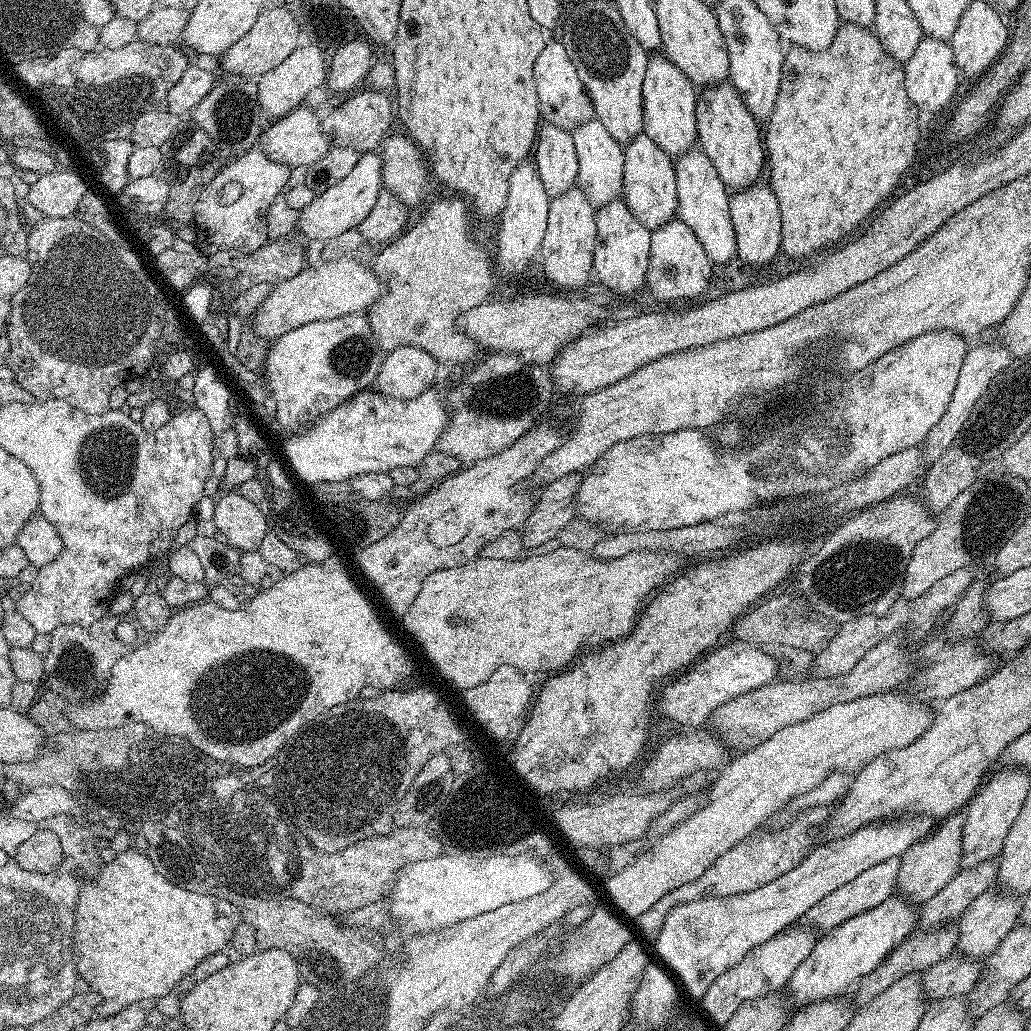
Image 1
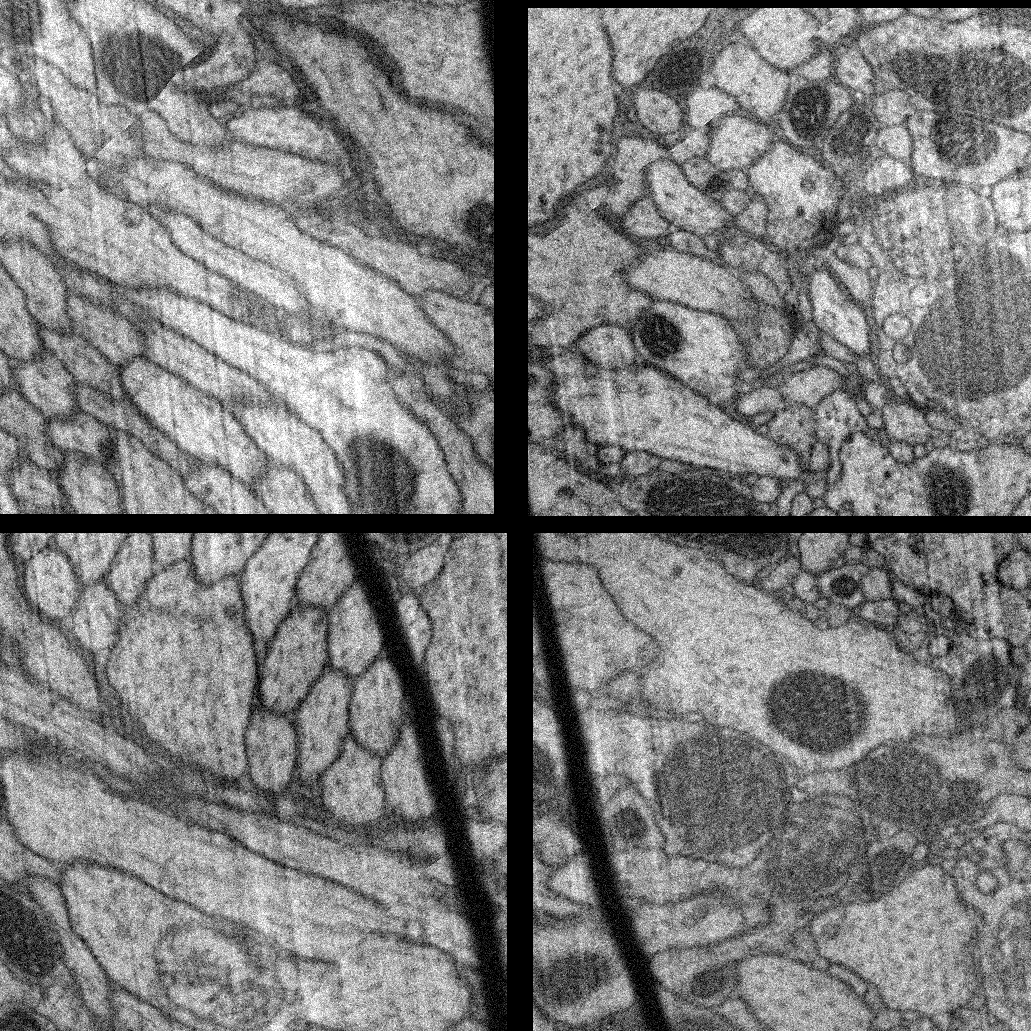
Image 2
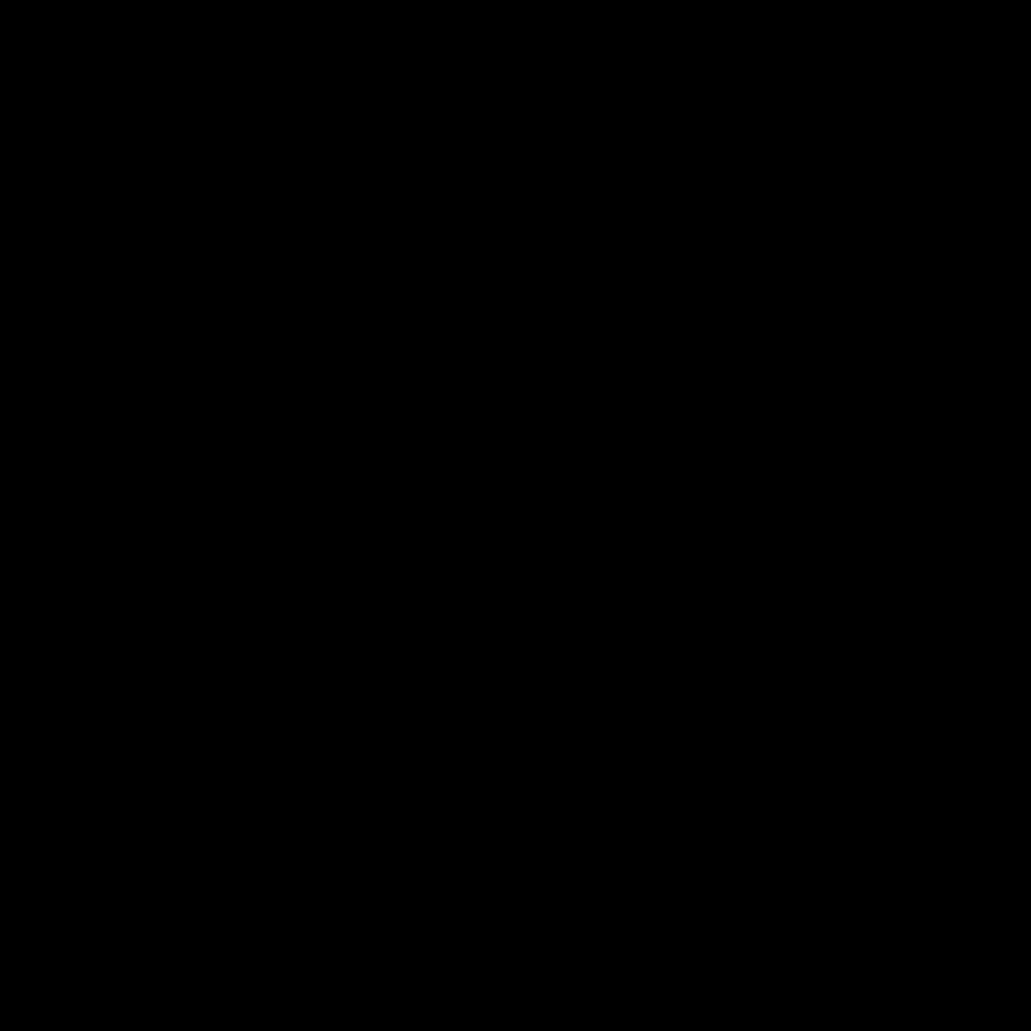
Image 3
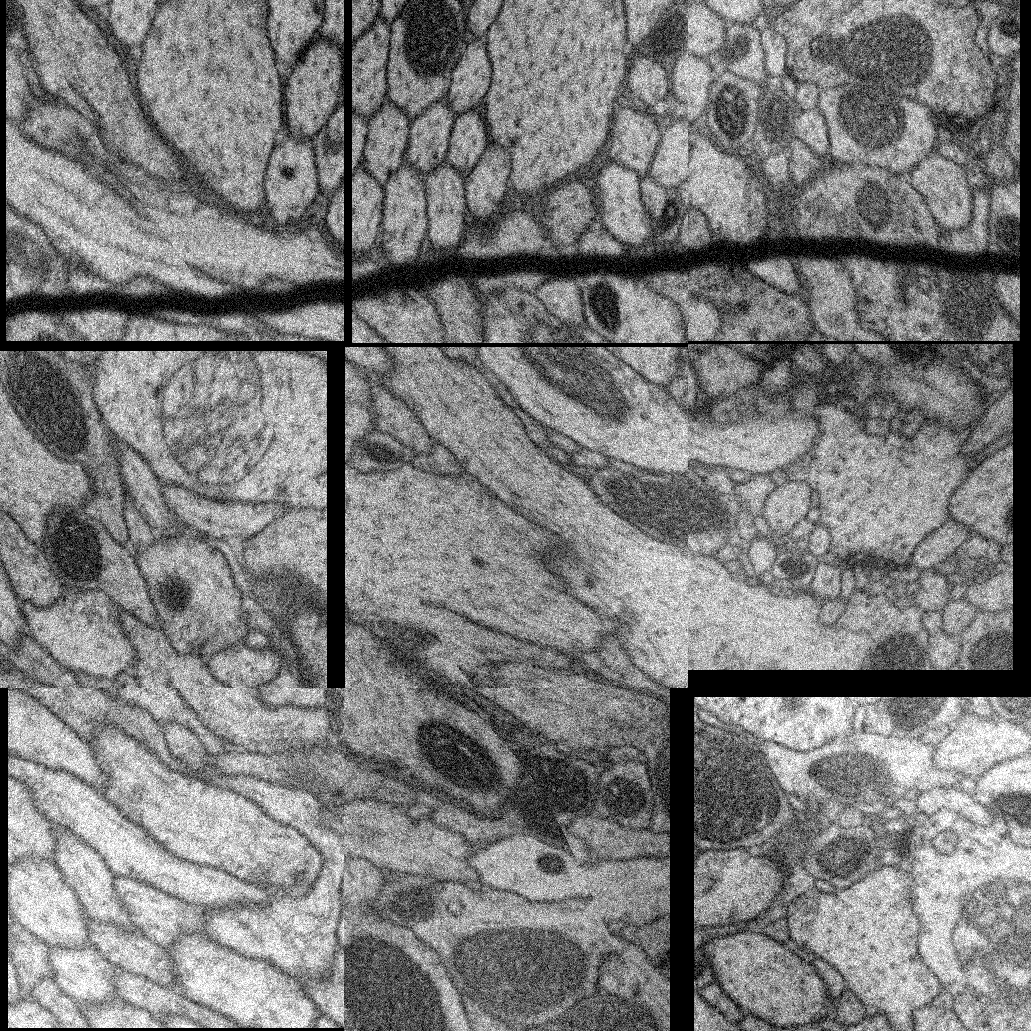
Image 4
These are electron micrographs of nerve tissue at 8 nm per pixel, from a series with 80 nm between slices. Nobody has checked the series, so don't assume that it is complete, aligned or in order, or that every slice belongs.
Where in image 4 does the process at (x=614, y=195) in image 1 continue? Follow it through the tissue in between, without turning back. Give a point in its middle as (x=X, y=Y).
(x=428, y=141)

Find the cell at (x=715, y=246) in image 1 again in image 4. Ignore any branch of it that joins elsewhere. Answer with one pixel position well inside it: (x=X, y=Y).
(x=338, y=145)

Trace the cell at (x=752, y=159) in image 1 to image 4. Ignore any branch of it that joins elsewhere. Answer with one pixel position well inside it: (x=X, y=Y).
(x=316, y=88)

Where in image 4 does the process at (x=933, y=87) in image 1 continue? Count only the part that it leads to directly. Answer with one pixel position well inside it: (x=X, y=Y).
(x=131, y=10)

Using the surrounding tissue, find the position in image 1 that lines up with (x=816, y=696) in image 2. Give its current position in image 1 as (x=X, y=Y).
(x=252, y=681)

